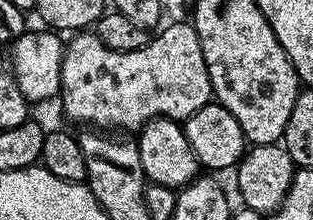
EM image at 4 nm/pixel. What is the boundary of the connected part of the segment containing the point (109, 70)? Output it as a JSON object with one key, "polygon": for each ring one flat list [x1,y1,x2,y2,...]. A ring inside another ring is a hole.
{"polygon":[[176,22,166,26,157,38,149,37,146,45,130,52,106,48,94,32,77,33,76,39,65,45,62,60,58,102,64,105,65,116,104,132,136,132,152,118,183,120,213,101,206,56,202,56,195,25]]}

